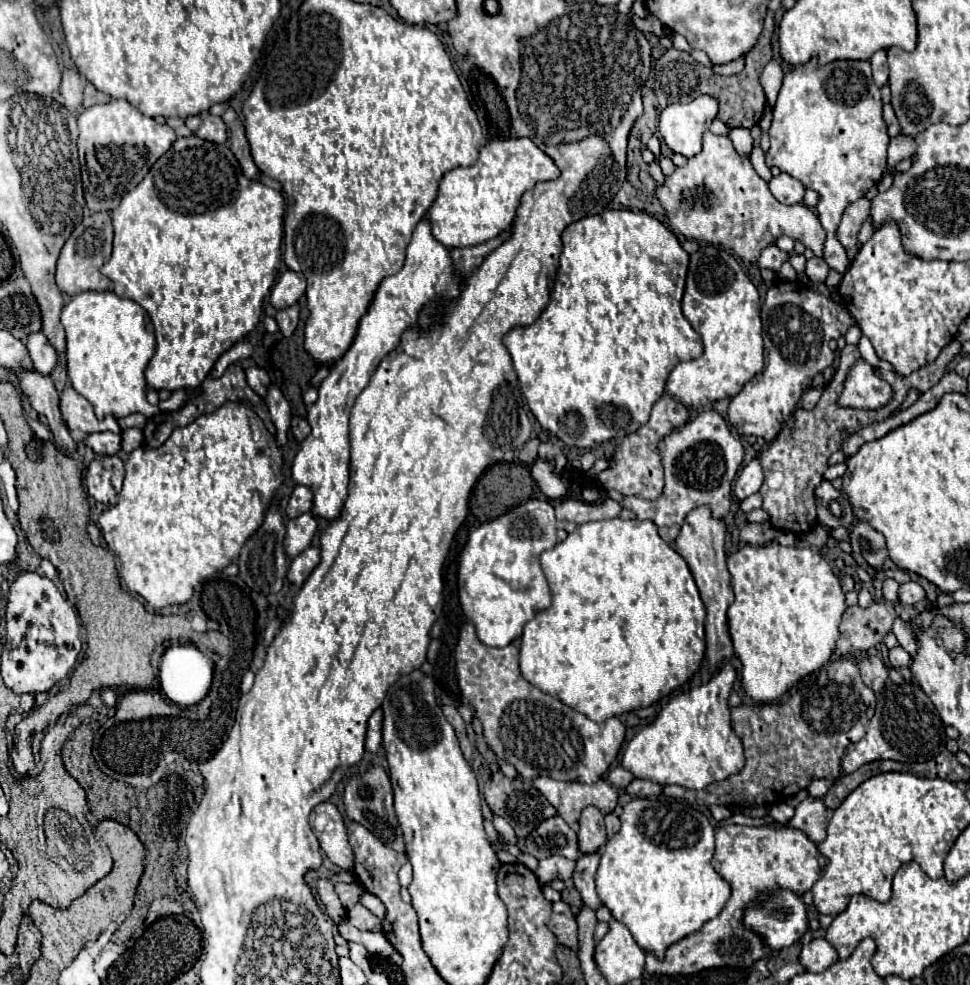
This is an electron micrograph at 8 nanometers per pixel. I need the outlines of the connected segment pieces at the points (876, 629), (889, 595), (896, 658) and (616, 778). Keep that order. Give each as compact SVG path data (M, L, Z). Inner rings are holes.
M875 602L869 608L851 606L841 620L841 636L837 640L837 656L849 656L853 652L869 650L877 646L889 632L897 614L893 604Z
M887 578L885 582L883 582L883 598L887 600L887 602L897 602L899 598L897 598L897 590L899 590L899 584L893 580L893 578Z
M899 646L899 648L893 648L889 652L889 662L891 662L893 668L905 668L905 666L911 664L911 656Z
M617 766L617 768L613 768L613 770L609 772L609 782L611 782L613 786L617 786L617 788L625 788L631 780L633 780L633 774L631 774L629 770L621 768L621 766Z

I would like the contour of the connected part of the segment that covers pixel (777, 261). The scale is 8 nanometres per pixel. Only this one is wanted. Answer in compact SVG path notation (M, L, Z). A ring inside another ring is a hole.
M771 244L771 246L767 246L763 252L761 252L761 256L759 256L759 266L761 268L769 268L769 270L773 270L773 272L779 272L779 268L781 268L781 264L787 260L787 252L781 252L775 244Z

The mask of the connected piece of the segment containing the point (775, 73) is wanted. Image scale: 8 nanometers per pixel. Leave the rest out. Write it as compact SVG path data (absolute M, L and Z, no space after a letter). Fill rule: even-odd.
M775 60L767 62L767 64L763 66L761 74L759 74L759 82L761 82L763 90L765 90L765 96L767 96L769 106L773 106L775 100L777 100L781 80L783 80L783 70L781 70L779 62L775 62Z

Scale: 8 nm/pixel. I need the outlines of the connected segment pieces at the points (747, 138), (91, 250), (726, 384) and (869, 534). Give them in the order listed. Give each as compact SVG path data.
M733 128L729 134L735 150L739 150L739 154L751 154L753 148L753 138L749 134L747 128Z
M97 212L91 214L89 218L85 218L69 236L69 240L65 242L61 256L57 260L57 286L59 290L63 290L69 296L81 294L85 290L95 290L95 292L103 292L111 288L111 280L101 274L101 266L107 262L109 250L111 250L111 240L113 240L113 226L111 226L111 218L107 212Z
M703 246L695 254L691 254L689 272L687 272L687 286L683 296L683 316L689 324L699 332L705 352L701 358L679 362L675 370L669 374L665 392L681 402L687 408L701 408L709 406L717 400L733 398L743 390L743 386L763 370L763 340L761 340L761 318L759 318L759 292L739 266L733 254L719 246Z
M857 522L853 526L851 546L853 546L853 552L861 552L865 562L875 570L879 570L887 558L885 536L863 522Z

